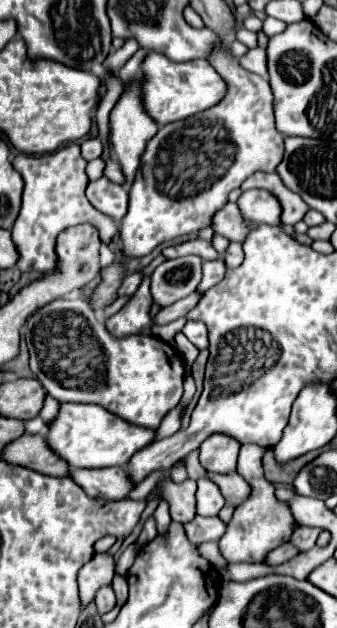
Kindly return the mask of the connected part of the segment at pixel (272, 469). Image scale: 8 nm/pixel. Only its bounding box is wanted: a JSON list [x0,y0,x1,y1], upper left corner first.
[263,450,299,484]

